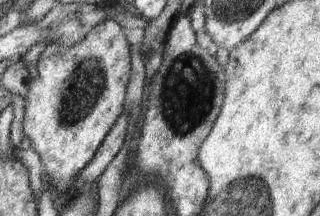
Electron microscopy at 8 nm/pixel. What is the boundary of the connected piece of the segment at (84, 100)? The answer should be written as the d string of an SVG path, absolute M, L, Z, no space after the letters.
M104 19L104 21L96 24L93 28L88 29L88 33L84 36L84 39L74 45L65 46L64 44L48 44L37 61L37 70L38 77L29 82L29 92L25 99L23 128L26 137L32 141L31 147L38 153L42 161L42 165L45 168L45 175L51 181L51 187L55 190L55 195L61 192L68 193L70 189L74 188L76 179L78 179L77 175L81 173L86 165L89 164L92 157L95 156L96 150L100 147L100 144L104 139L106 139L106 136L111 132L112 126L123 113L129 75L131 74L131 51L123 27L118 21Z

